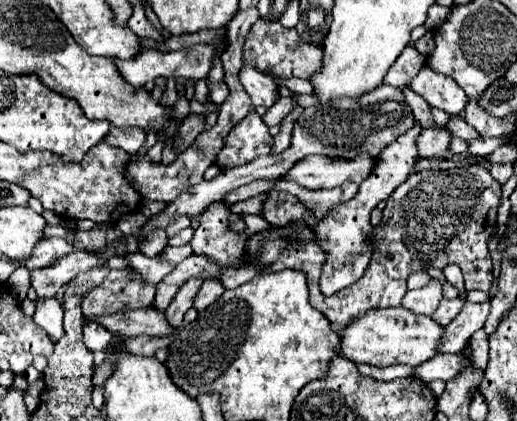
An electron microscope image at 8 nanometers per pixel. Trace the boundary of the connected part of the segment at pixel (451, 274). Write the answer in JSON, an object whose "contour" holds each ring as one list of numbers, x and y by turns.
{"contour":[[448,264,448,266,444,268,442,274,446,276,446,280,448,280,450,284,454,284,454,286,460,290,460,298,464,298,466,292,464,292,464,284,462,284,462,272,460,272,460,268,456,268,456,264,454,264,454,266]]}

